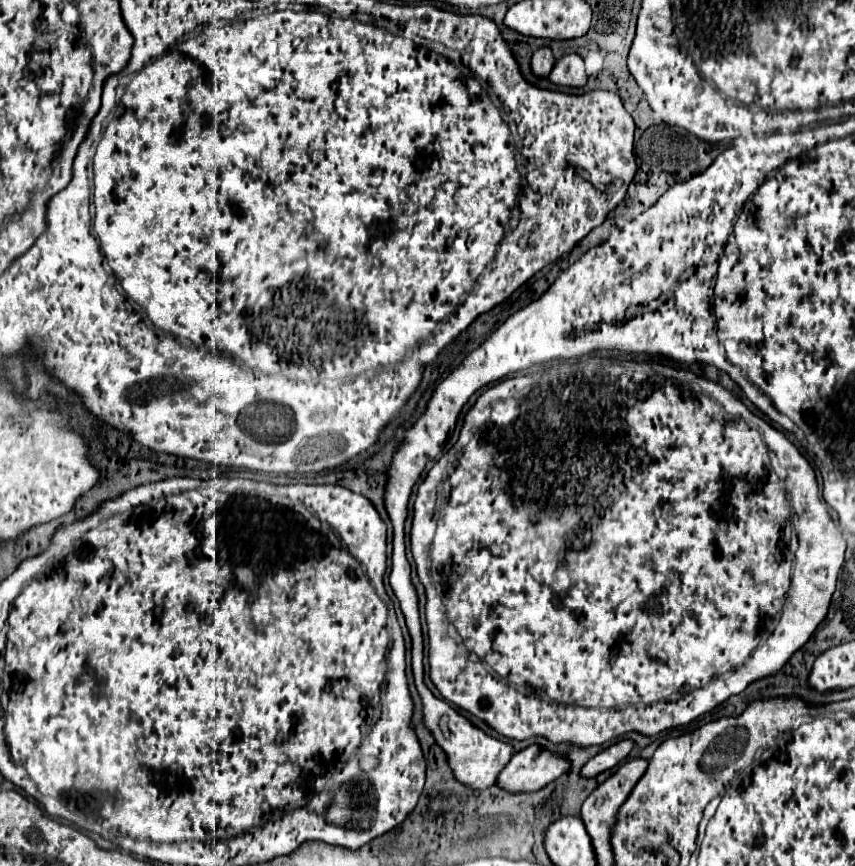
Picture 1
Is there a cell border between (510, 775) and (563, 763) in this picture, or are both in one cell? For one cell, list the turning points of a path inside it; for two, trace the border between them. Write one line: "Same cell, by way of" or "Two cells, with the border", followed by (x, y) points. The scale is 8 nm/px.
Same cell, by way of (538, 773)

